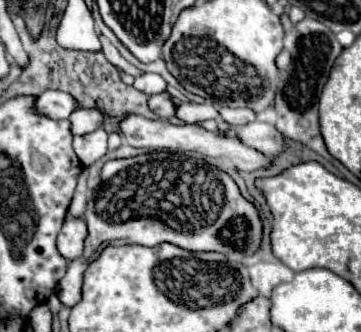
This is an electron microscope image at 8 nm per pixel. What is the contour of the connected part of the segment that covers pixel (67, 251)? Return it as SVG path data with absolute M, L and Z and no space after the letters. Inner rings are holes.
M66 217L62 231L58 233L58 251L66 261L74 261L82 255L82 243L86 237L86 223L82 219Z

